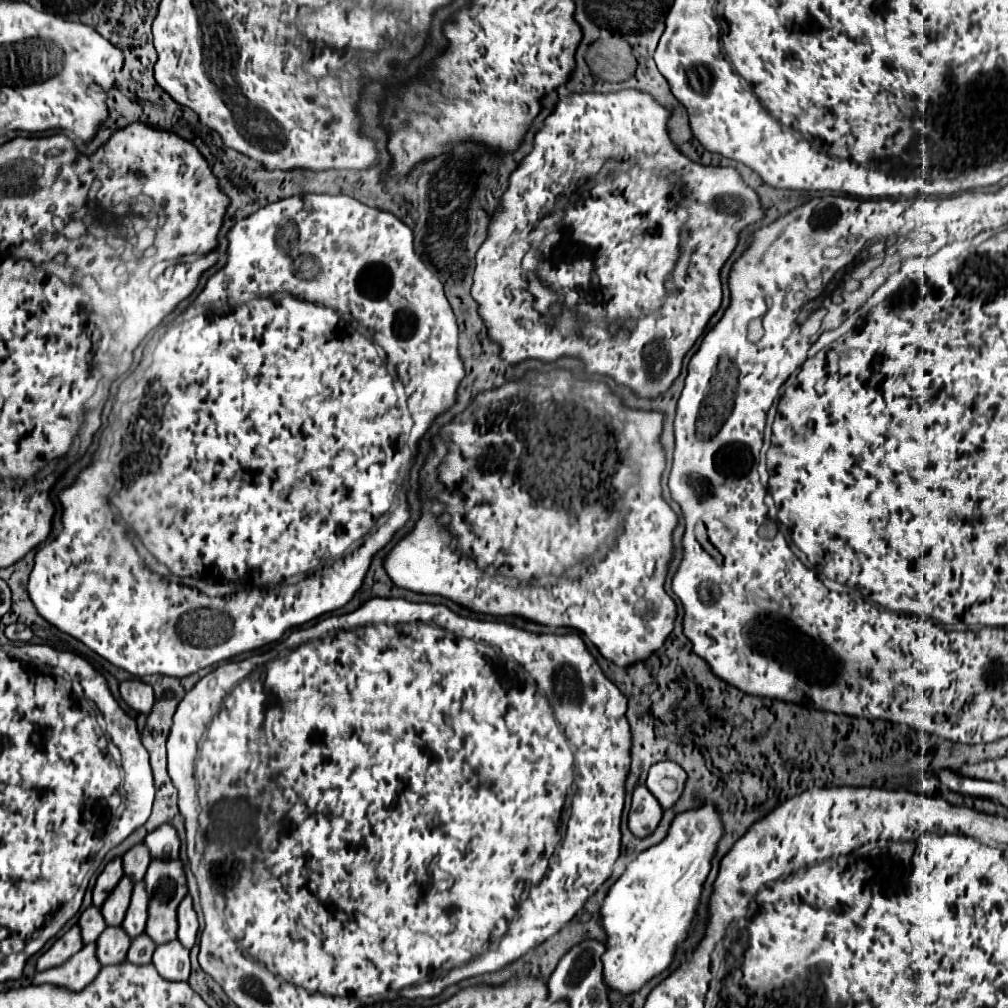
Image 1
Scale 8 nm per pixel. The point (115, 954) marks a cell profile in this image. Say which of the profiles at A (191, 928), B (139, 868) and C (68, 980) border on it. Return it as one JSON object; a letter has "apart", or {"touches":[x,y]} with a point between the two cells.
{"A":"apart","B":"apart","C":{"touches":[96,956]}}

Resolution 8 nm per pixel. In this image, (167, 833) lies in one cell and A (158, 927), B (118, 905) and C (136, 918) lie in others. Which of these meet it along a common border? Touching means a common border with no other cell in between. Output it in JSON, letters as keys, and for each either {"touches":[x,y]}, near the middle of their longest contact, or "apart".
{"A":{"touches":[166,858]},"B":"apart","C":"apart"}

